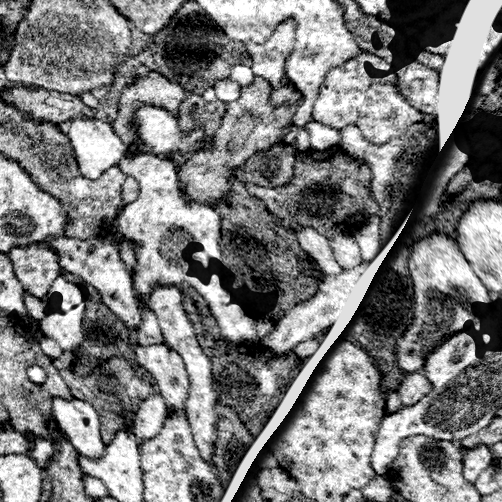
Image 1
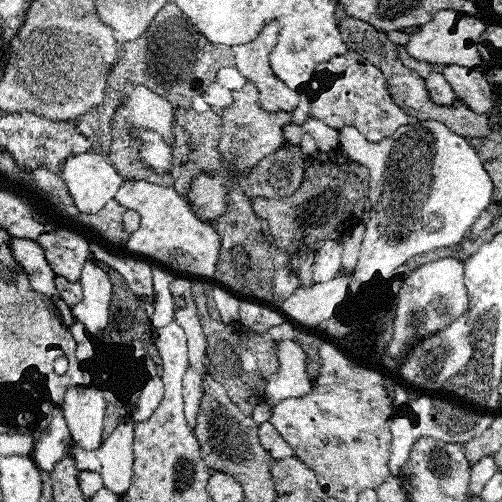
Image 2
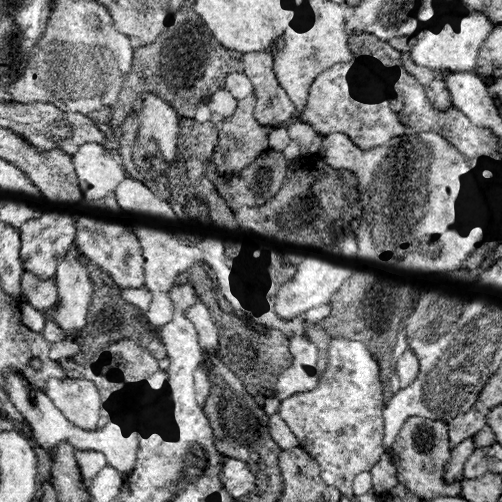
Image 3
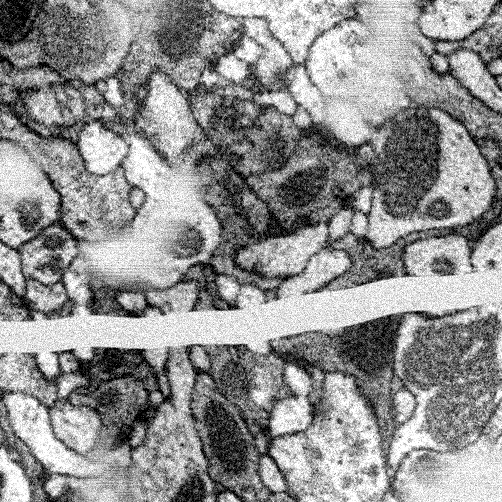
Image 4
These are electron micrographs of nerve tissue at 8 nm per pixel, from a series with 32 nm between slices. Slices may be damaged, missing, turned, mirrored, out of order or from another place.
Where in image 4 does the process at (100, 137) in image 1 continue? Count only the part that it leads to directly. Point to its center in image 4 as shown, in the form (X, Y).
(102, 153)

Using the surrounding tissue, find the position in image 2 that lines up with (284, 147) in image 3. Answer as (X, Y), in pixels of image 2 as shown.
(298, 141)

